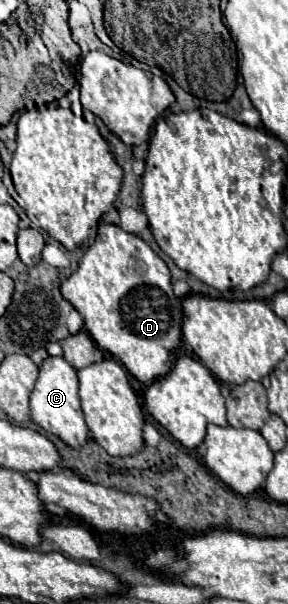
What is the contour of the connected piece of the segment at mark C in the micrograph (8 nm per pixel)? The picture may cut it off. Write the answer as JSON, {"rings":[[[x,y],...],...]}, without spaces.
{"rings":[[[48,356],[40,366],[40,376],[30,394],[30,416],[42,430],[58,436],[64,444],[72,448],[80,448],[84,446],[84,442],[88,442],[88,426],[84,422],[80,406],[76,370],[64,358]]]}

